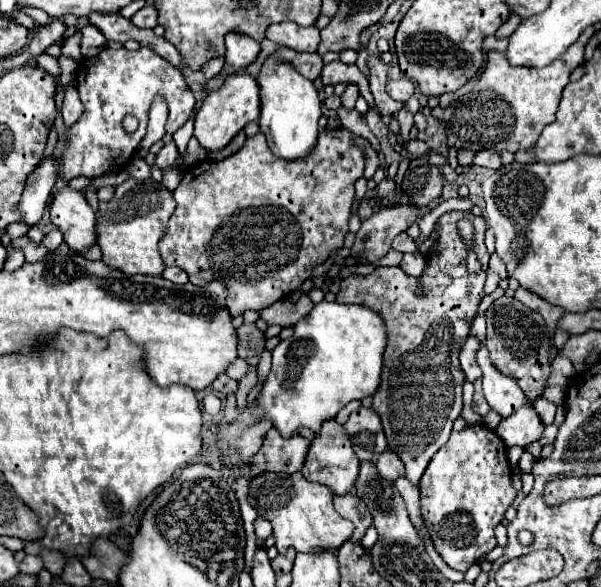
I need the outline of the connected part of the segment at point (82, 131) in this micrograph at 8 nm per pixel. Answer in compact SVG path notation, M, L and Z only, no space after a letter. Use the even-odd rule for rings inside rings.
M124 47L118 51L104 49L100 55L92 57L92 65L90 59L80 65L76 81L84 113L72 127L64 125L64 131L60 135L60 139L64 137L64 147L56 163L58 177L64 181L70 181L74 177L94 179L110 171L126 169L140 141L146 137L148 111L156 95L164 97L166 101L186 101L186 121L194 113L196 101L184 81L182 71L166 63L166 59L162 59L148 47L140 47L138 51L128 51ZM126 115L134 115L138 119L138 129L134 133L128 133L122 127L122 119Z

